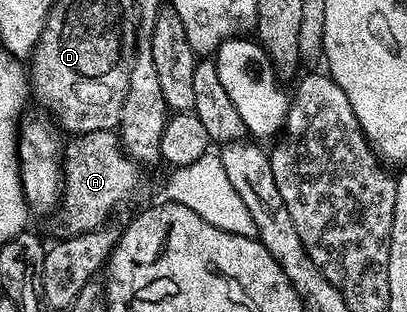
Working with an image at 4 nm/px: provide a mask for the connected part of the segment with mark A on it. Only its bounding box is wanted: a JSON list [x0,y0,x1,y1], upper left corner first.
[61,131,140,233]

